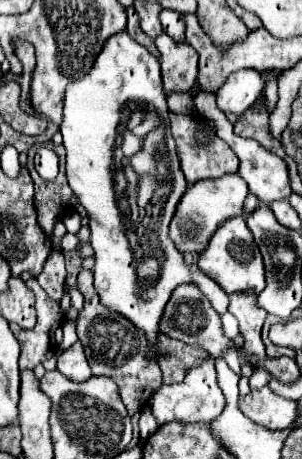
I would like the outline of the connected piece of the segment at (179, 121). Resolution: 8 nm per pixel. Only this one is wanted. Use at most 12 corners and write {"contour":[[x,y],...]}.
{"contour":[[169,112],[189,184],[237,172],[239,158],[215,134],[195,134],[197,114]]}

